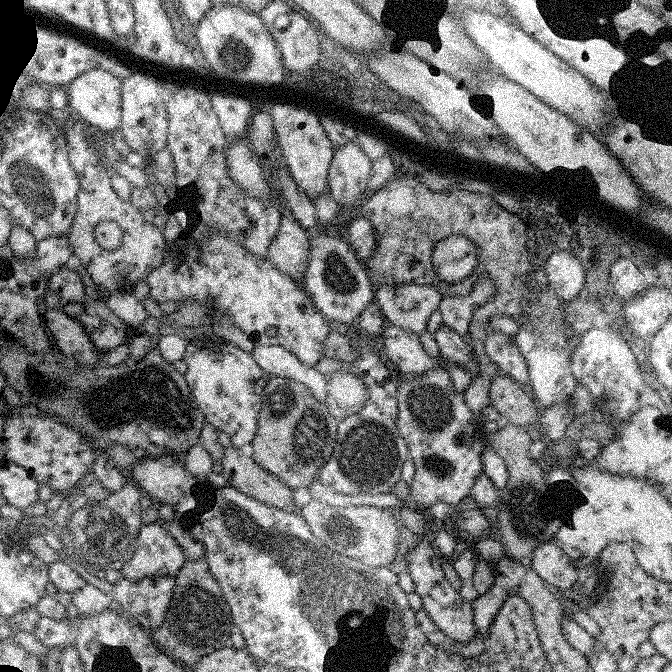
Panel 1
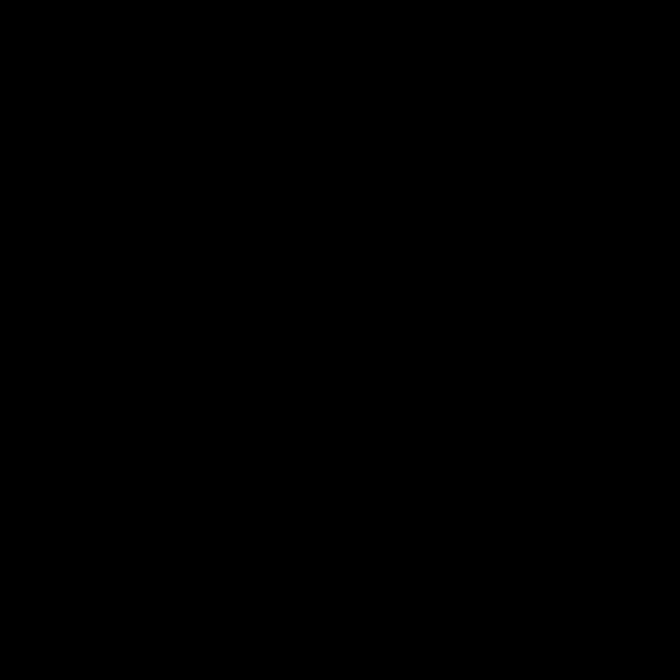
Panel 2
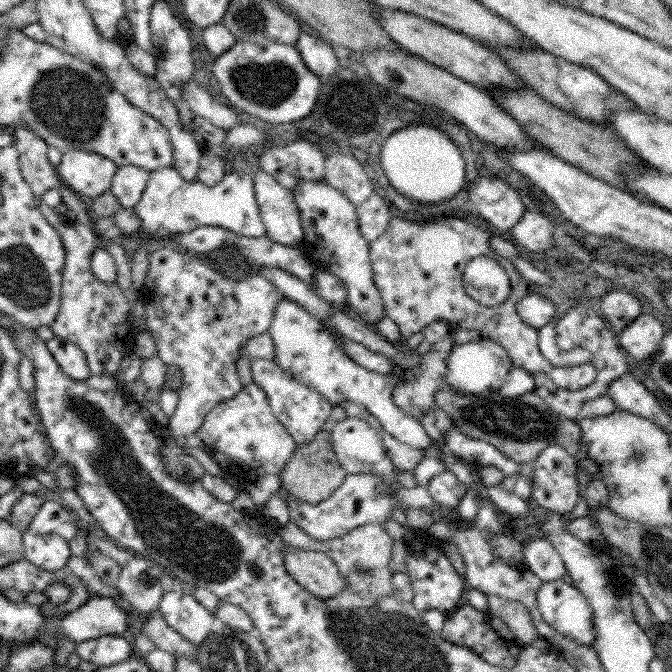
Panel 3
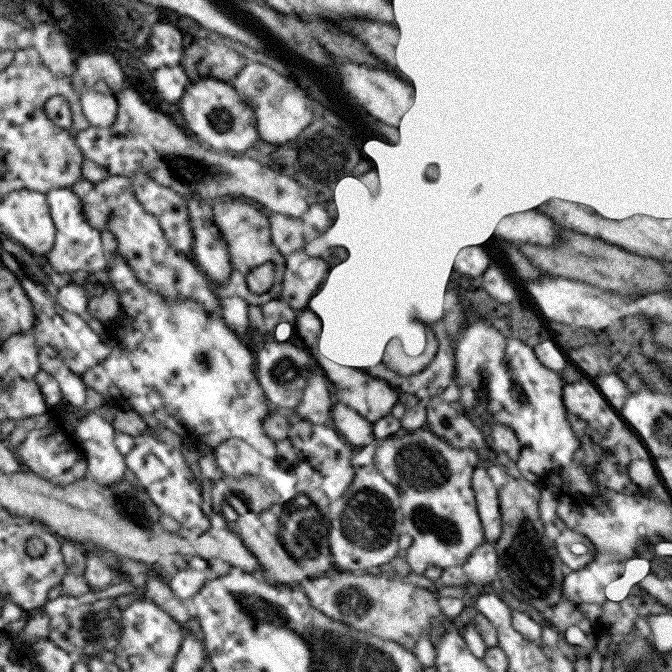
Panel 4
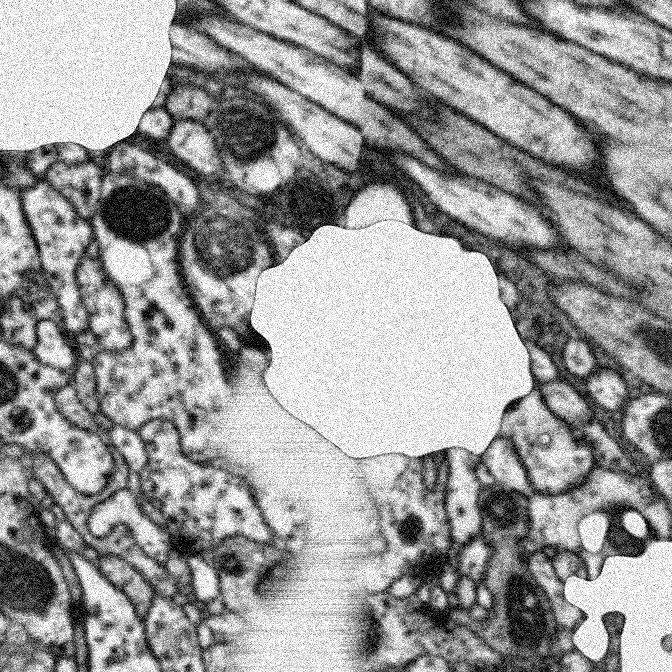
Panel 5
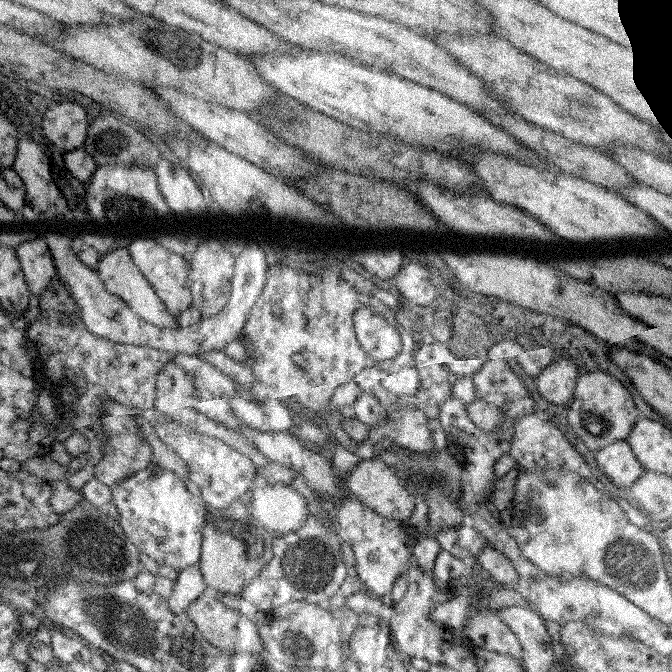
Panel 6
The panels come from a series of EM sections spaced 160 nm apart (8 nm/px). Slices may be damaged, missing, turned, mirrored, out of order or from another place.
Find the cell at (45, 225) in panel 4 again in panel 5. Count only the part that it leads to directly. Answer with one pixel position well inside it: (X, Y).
(24, 295)

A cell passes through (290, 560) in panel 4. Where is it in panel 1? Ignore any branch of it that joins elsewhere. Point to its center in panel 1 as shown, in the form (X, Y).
(296, 435)

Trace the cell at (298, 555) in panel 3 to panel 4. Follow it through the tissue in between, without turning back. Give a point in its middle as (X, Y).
(120, 519)

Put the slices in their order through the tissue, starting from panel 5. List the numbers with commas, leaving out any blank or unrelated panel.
5, 4, 1, 6, 3

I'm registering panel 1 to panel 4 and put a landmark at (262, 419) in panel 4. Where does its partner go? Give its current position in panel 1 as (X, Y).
(307, 330)

